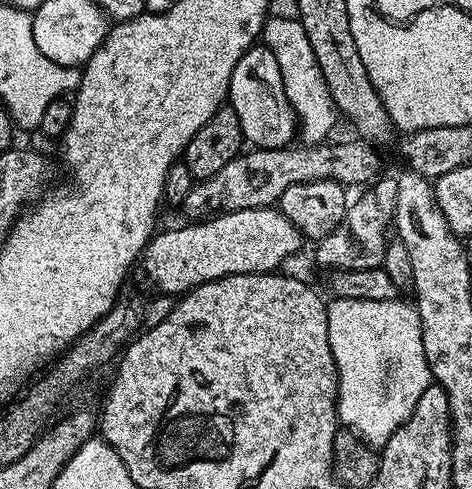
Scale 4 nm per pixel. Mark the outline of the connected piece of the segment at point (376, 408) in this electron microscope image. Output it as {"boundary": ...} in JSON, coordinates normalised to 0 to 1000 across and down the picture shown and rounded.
{"boundary":[[[708,609],[691,624],[691,640],[695,642],[695,699],[699,701],[703,732],[712,740],[712,757],[716,759],[716,865],[727,877],[748,883],[750,890],[765,896],[792,920],[807,918],[809,910],[822,904],[822,896],[831,896],[831,888],[839,877],[869,853],[873,838],[881,838],[881,822],[888,818],[890,806],[898,806],[898,798],[907,798],[907,789],[915,781],[911,751],[898,724],[894,654],[886,648],[883,628],[875,620],[858,622],[856,613],[845,609],[824,613],[822,618],[788,618],[786,613],[748,613],[746,609],[720,613]]]}

